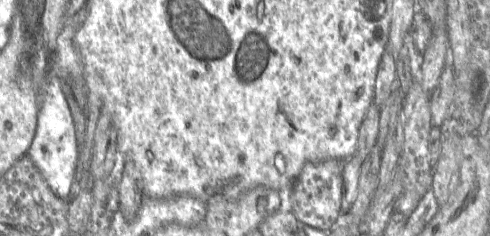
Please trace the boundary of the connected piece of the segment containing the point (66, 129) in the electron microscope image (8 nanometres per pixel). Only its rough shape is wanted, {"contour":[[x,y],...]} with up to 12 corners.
{"contour":[[48,75],[26,156],[67,203],[86,116]]}

